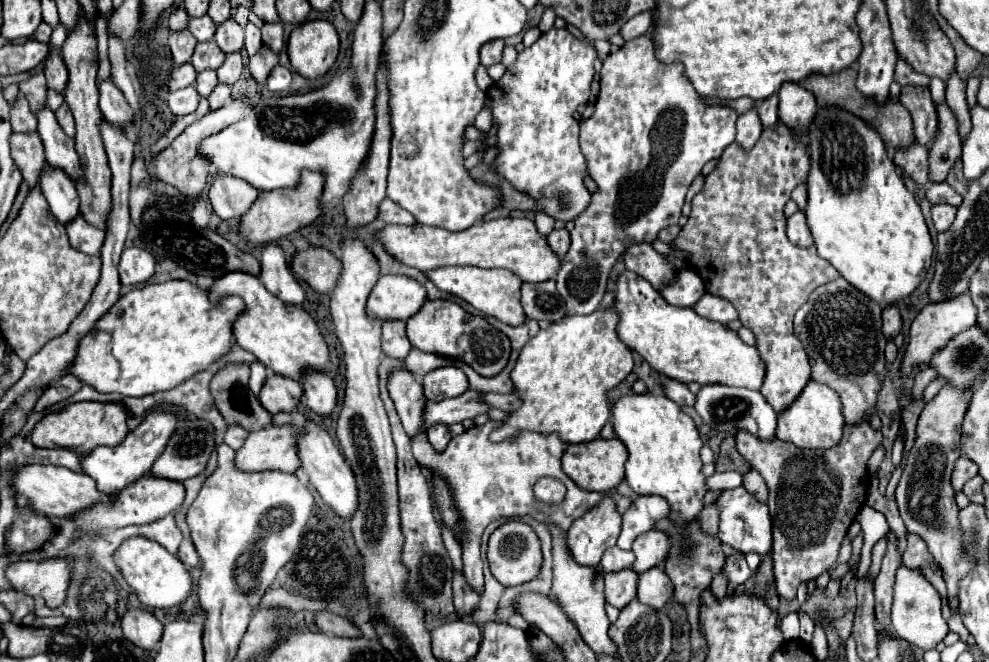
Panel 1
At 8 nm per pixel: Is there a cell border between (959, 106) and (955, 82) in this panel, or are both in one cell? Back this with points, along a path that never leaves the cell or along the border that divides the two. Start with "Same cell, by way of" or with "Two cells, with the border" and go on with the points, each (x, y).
Same cell, by way of (956, 94)

